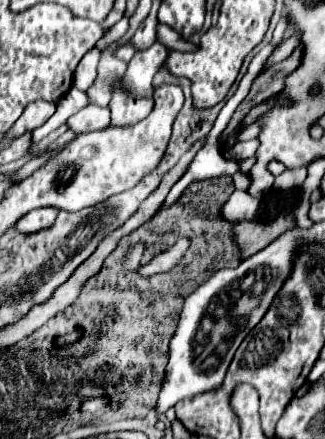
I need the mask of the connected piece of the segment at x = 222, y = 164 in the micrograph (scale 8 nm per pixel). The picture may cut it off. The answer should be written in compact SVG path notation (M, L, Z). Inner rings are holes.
M268 44L266 48L262 48L254 58L252 58L252 62L250 62L250 66L248 66L248 72L246 72L246 76L240 80L240 86L238 86L238 90L234 92L234 96L230 96L228 98L228 102L224 104L224 108L220 110L220 114L218 114L218 120L214 122L214 126L212 126L212 130L210 130L210 134L208 134L208 140L206 140L206 144L202 146L202 150L194 156L194 160L192 160L192 164L190 164L190 168L184 172L184 176L172 186L172 190L170 190L170 194L168 194L168 198L166 198L166 202L162 204L162 208L168 208L170 204L174 204L174 200L178 200L178 196L192 184L192 182L200 182L200 180L208 180L208 178L216 178L216 176L222 176L222 174L236 174L238 172L238 164L234 162L234 160L226 160L226 158L222 158L222 154L220 154L220 136L222 136L222 132L224 132L224 128L228 126L228 122L230 122L230 118L232 118L232 114L234 114L234 110L236 110L236 106L242 102L242 98L248 94L248 90L250 90L250 86L252 86L252 80L256 78L256 74L260 72L260 68L264 66L264 62L270 58L270 54L274 52L274 48L276 46L272 46L272 44Z

